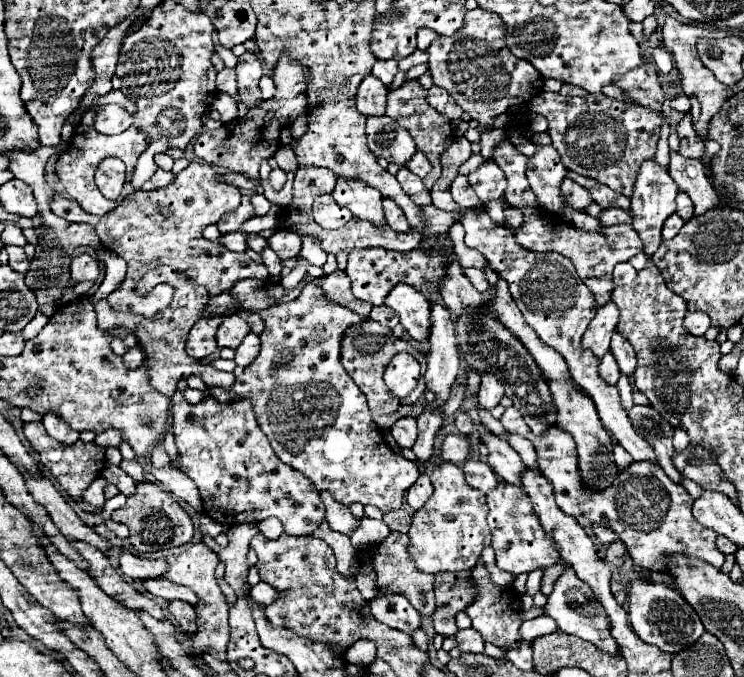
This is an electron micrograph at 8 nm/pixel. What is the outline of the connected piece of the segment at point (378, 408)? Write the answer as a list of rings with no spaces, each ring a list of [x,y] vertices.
[[[393,338],[393,344],[391,344],[389,348],[383,348],[383,350],[379,350],[379,352],[359,352],[359,348],[351,350],[351,348],[345,346],[343,366],[345,366],[347,374],[355,380],[355,384],[361,388],[361,392],[367,396],[367,404],[369,404],[371,414],[393,414],[393,412],[397,412],[399,406],[417,402],[417,400],[423,396],[423,392],[425,392],[425,380],[423,380],[423,374],[421,374],[421,380],[419,380],[421,384],[417,384],[417,388],[407,396],[407,400],[397,400],[397,398],[391,396],[389,388],[387,388],[385,382],[383,382],[383,372],[385,372],[387,364],[391,362],[391,358],[393,358],[397,352],[409,352],[409,354],[417,356],[417,352],[415,352],[407,342],[403,342],[403,340],[395,340],[395,338]]]

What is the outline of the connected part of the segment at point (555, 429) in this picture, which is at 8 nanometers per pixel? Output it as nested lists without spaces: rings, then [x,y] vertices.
[[[513,406],[505,410],[505,414],[501,416],[501,424],[505,426],[507,432],[519,434],[519,436],[523,436],[523,438],[533,442],[535,452],[537,452],[539,468],[541,468],[543,476],[553,484],[557,506],[563,508],[565,514],[573,516],[585,528],[591,526],[591,522],[595,522],[595,524],[603,524],[603,526],[609,526],[611,530],[615,530],[619,534],[619,538],[623,538],[623,544],[627,546],[627,550],[629,550],[629,554],[631,554],[631,558],[633,558],[633,562],[637,566],[641,566],[645,570],[665,572],[667,570],[667,558],[671,558],[671,556],[689,556],[689,558],[705,560],[705,562],[709,562],[715,568],[721,568],[721,564],[725,560],[725,554],[719,552],[717,546],[715,546],[715,538],[717,538],[715,530],[707,530],[707,528],[699,526],[699,522],[695,522],[695,518],[691,514],[693,498],[689,496],[689,492],[681,484],[673,482],[663,472],[663,468],[659,464],[653,464],[653,462],[633,462],[625,470],[619,470],[615,474],[615,480],[611,482],[611,486],[605,488],[603,492],[589,490],[589,488],[583,486],[579,464],[577,464],[577,448],[575,448],[573,436],[569,432],[561,430],[559,426],[549,426],[541,436],[535,436],[529,430],[529,426],[525,424],[523,416],[519,414],[519,410],[515,410]]]

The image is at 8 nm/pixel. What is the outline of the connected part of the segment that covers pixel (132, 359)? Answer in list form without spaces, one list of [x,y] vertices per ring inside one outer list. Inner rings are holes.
[[[135,346],[135,348],[131,348],[131,350],[127,350],[125,354],[123,354],[123,364],[127,366],[127,368],[139,368],[141,364],[143,364],[143,352],[139,352],[139,348]]]

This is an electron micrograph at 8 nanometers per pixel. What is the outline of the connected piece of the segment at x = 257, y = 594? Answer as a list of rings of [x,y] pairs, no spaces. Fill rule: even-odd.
[[[259,582],[257,586],[253,586],[249,594],[251,594],[257,602],[261,602],[261,604],[265,604],[265,606],[269,606],[269,604],[277,598],[275,590],[273,590],[269,584],[265,584],[265,582]]]

